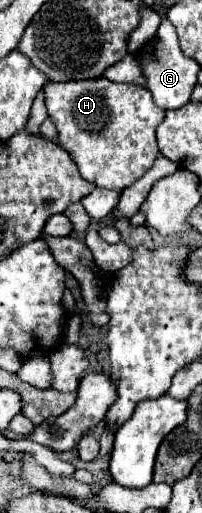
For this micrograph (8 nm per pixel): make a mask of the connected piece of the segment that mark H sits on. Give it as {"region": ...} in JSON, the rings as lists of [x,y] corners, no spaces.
{"region":[[[108,78],[48,82],[46,108],[58,130],[58,144],[72,156],[82,178],[100,188],[124,190],[138,180],[160,154],[156,128],[164,120],[164,110],[156,106],[148,88],[138,84],[118,84]]]}

